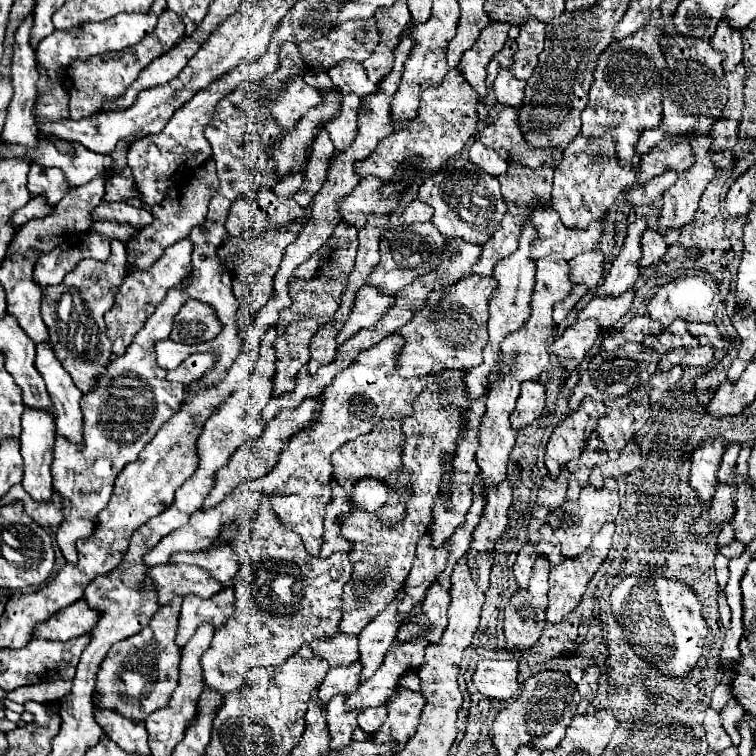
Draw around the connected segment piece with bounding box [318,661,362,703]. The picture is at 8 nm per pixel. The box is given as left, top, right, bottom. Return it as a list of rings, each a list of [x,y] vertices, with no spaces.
[[[354,661],[354,665],[348,665],[348,667],[328,669],[328,675],[318,691],[320,701],[328,703],[332,695],[338,695],[338,693],[350,695],[352,691],[356,691],[360,685],[360,671],[362,671],[362,661]]]

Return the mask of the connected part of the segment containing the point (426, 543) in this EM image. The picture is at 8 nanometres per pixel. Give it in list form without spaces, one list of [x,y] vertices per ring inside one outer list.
[[[430,527],[424,533],[424,537],[418,541],[416,547],[416,557],[410,569],[410,575],[406,579],[406,595],[404,599],[398,603],[398,619],[404,621],[406,615],[412,611],[412,607],[422,601],[422,597],[426,595],[428,587],[436,581],[438,573],[444,571],[448,553],[446,553],[446,545],[434,549],[434,545],[430,545]]]

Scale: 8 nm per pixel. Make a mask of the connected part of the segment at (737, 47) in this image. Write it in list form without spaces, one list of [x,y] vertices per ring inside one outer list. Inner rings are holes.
[[[727,17],[718,24],[710,43],[715,50],[724,53],[724,69],[734,71],[742,61],[742,39],[738,31],[732,31]]]

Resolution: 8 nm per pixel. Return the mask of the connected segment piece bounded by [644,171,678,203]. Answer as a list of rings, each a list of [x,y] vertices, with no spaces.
[[[666,171],[666,173],[650,179],[650,181],[644,185],[644,197],[646,197],[644,203],[652,203],[656,197],[660,197],[670,185],[674,185],[676,177],[678,177],[678,175],[676,175],[674,171]]]

